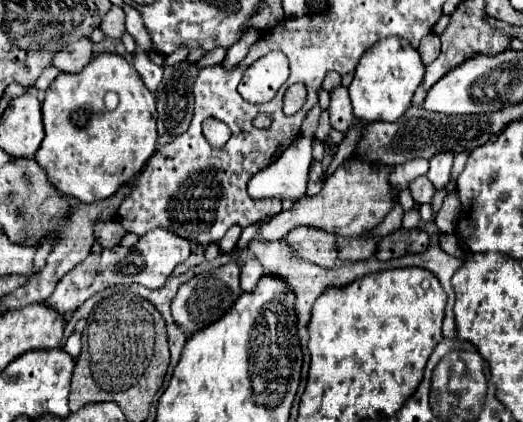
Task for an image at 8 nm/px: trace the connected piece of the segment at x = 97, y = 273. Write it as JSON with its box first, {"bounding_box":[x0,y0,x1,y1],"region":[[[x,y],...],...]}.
{"bounding_box":[43,228,191,316],"region":[[[165,228],[147,232],[145,236],[139,238],[135,248],[131,250],[125,250],[125,246],[115,246],[99,254],[89,254],[85,262],[75,266],[71,272],[63,276],[63,280],[59,280],[55,292],[43,304],[65,316],[69,312],[75,312],[87,298],[111,286],[141,284],[151,290],[159,290],[163,288],[175,266],[183,264],[189,258],[189,254],[191,254],[191,244],[187,240],[181,240],[179,236],[173,236],[173,232],[165,232]]]}

